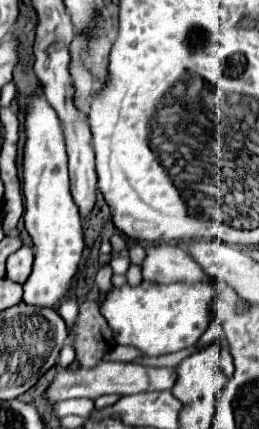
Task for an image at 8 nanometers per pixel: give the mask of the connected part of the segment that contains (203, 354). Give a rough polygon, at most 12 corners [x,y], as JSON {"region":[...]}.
{"region":[[214,343],[176,367],[172,389],[184,405],[214,399],[228,381]]}

